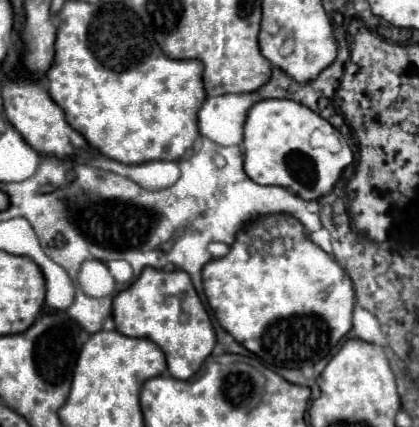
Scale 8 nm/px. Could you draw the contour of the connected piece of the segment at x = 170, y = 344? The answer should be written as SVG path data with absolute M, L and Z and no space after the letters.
M146 267L140 277L114 297L112 317L116 329L128 337L144 337L164 351L168 371L176 379L196 375L216 345L216 333L186 271L162 271Z

